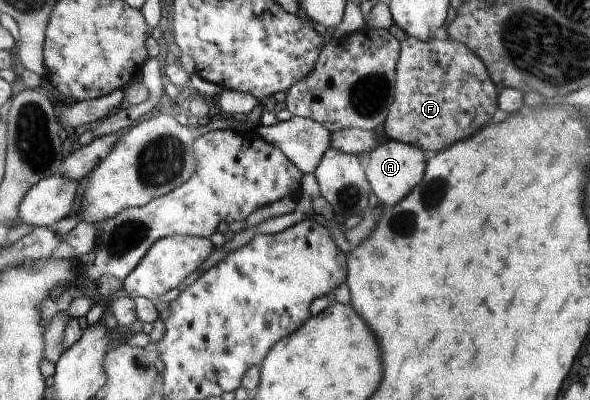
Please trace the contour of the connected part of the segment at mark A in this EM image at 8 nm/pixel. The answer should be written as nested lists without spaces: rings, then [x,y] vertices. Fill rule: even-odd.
[[[385,140],[376,147],[363,163],[374,201],[391,208],[408,196],[423,180],[427,157],[423,150],[398,141]]]

